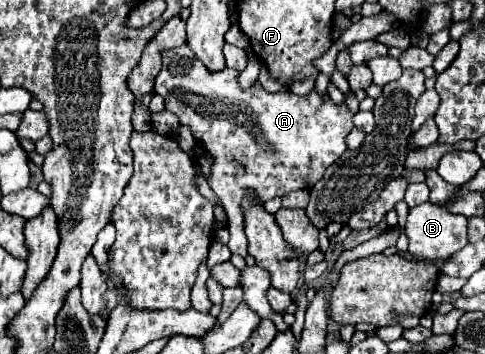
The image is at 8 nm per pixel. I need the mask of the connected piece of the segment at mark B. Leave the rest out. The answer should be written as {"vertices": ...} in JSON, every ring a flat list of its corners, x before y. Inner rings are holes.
{"vertices":[[425,202,425,204,411,208,403,230,409,240,407,252,417,260,429,260,429,262,447,260,451,254,455,254,457,250,461,250,467,244,467,218,455,216,449,210,435,206,431,202]]}

